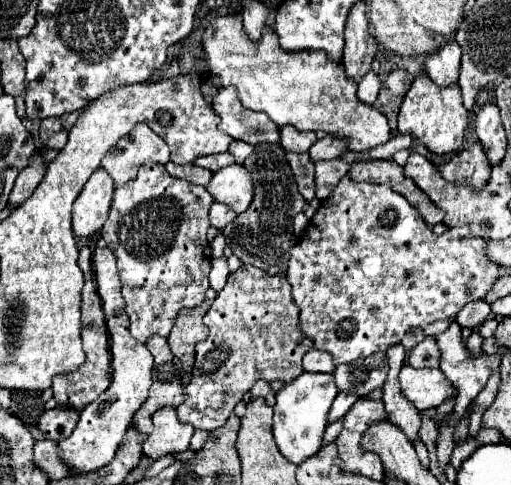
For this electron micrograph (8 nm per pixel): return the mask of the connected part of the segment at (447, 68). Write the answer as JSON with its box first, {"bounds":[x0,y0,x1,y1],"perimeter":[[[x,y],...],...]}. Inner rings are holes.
{"bounds":[426,41,462,87],"perimeter":[[[456,41],[448,43],[426,59],[426,75],[440,87],[456,83],[460,73],[460,57],[462,47]]]}

